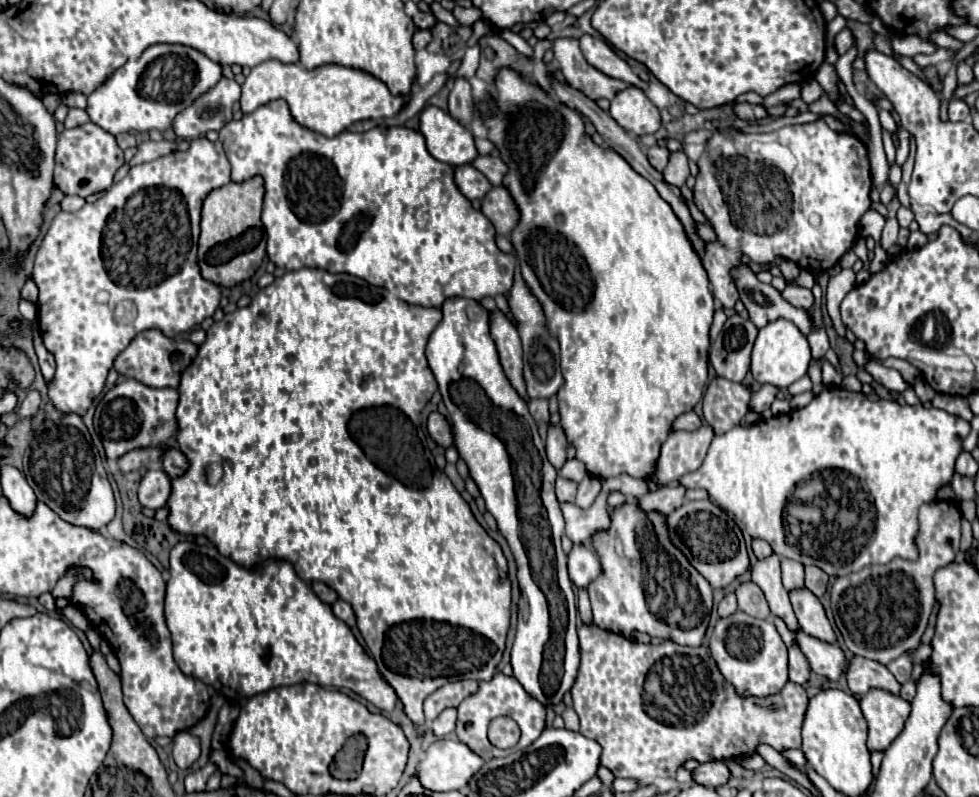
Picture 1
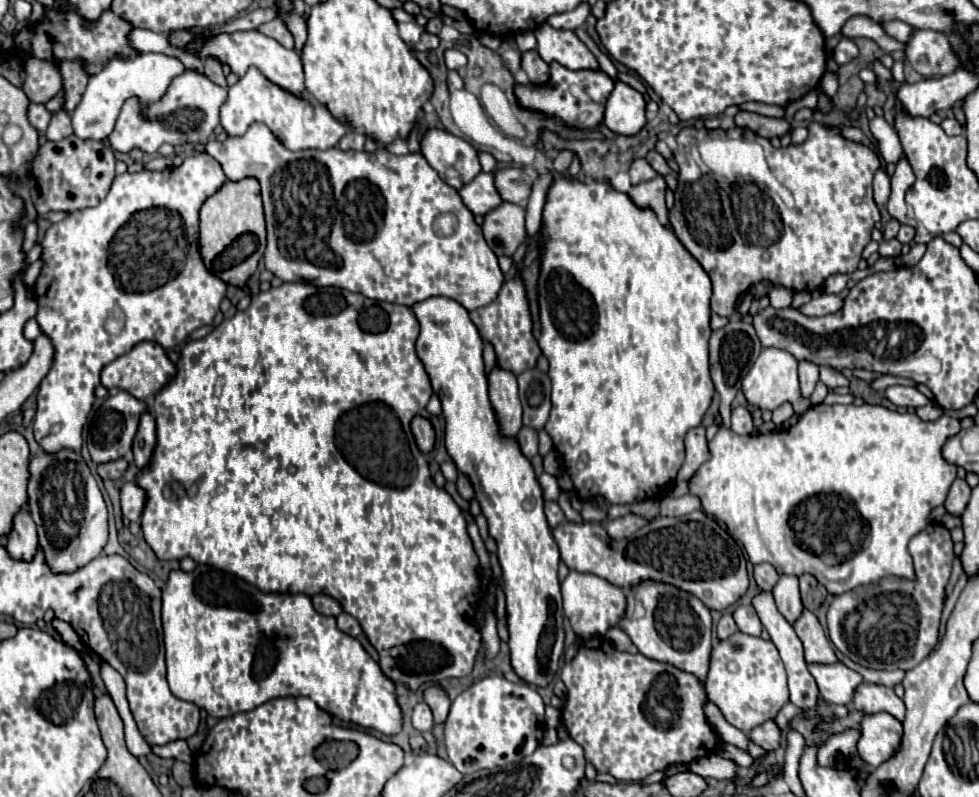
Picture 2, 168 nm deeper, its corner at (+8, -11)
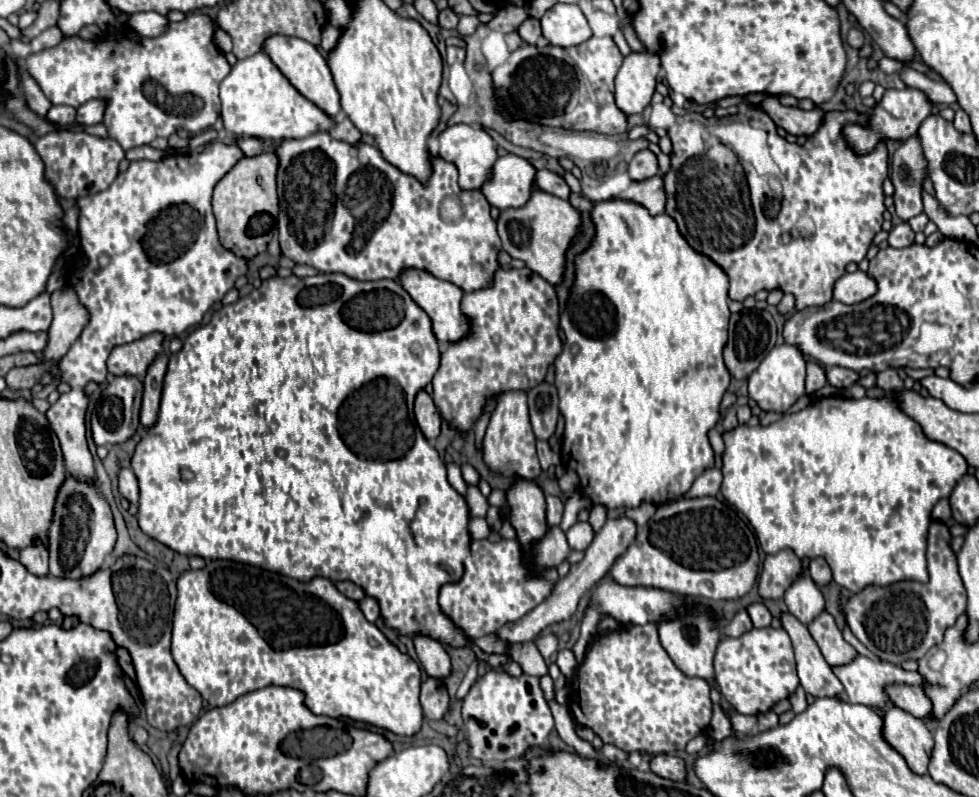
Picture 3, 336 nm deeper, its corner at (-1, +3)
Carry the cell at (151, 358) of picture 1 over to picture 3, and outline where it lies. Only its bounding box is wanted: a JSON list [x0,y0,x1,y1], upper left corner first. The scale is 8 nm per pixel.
[108,332,164,378]

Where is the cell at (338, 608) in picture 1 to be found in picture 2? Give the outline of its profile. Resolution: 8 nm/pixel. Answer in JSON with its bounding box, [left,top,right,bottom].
[337,612,361,636]

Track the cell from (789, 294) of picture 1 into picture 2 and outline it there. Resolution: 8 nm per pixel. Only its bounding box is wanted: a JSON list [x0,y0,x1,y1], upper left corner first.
[801,288,849,316]

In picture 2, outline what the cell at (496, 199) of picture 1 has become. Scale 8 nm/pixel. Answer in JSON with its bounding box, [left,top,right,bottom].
[483,202,527,256]

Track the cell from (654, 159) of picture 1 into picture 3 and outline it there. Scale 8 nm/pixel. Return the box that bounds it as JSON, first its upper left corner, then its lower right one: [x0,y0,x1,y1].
[628,148,660,180]

